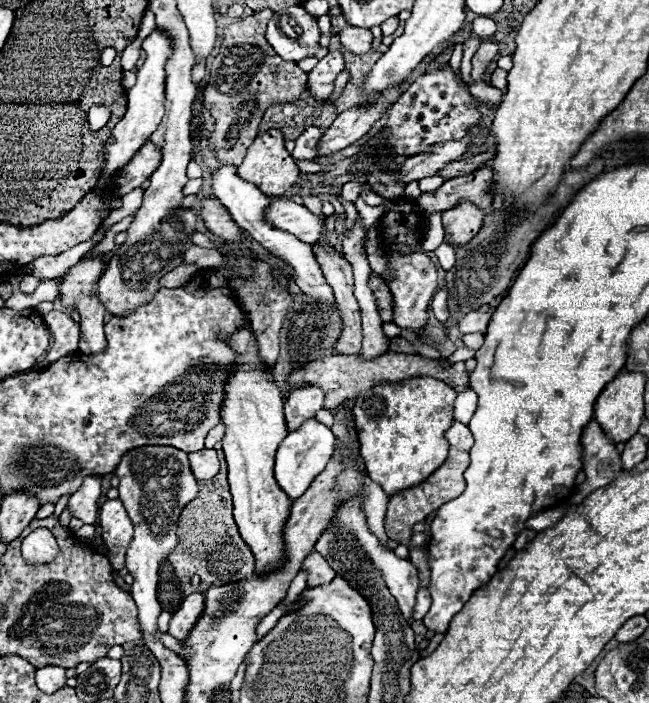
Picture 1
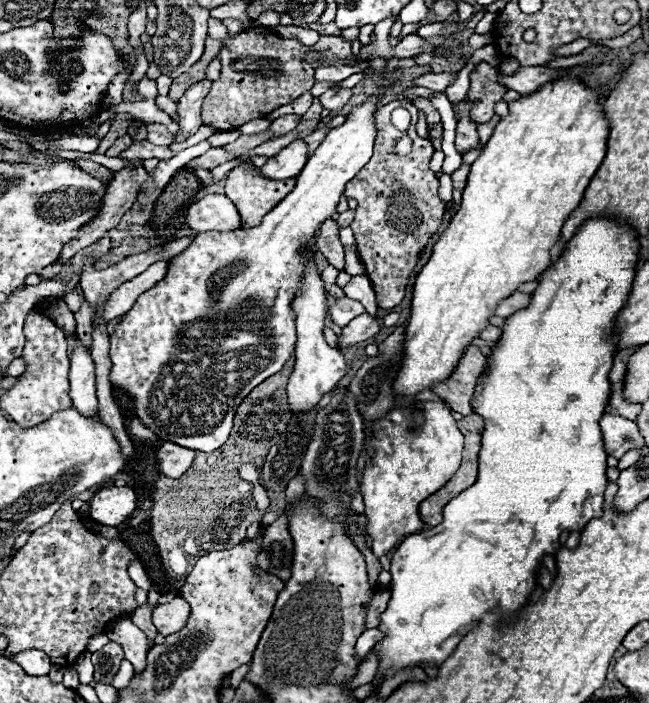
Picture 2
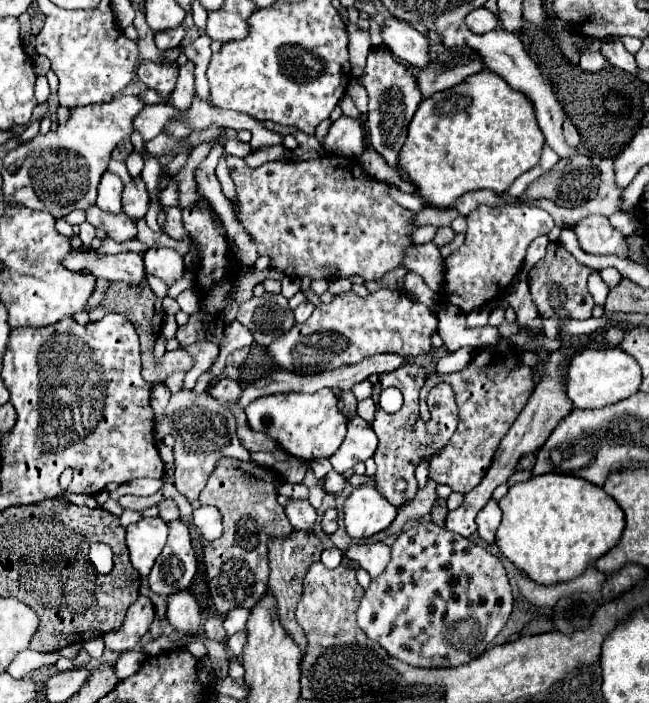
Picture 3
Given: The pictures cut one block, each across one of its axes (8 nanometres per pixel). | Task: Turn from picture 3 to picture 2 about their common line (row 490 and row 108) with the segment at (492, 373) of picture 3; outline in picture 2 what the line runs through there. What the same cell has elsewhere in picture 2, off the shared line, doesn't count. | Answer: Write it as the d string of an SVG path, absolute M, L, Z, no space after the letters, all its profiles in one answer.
M466 100L462 104L458 104L456 110L462 114L462 118L458 120L458 128L456 128L456 150L460 154L466 154L466 152L478 148L476 122L470 120L470 104Z

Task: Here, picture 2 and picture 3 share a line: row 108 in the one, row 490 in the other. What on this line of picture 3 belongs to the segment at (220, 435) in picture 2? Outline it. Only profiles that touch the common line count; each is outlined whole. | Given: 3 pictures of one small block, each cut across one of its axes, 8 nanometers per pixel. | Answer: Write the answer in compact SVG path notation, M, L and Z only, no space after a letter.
M358 486L344 502L346 532L360 540L368 538L392 524L398 508L394 508L374 486Z

